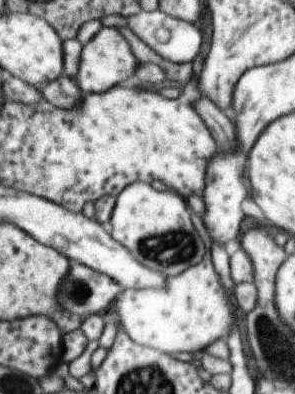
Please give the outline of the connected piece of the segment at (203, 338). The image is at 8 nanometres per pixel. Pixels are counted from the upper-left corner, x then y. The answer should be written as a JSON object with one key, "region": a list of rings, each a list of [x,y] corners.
{"region":[[[205,257],[200,264],[180,272],[178,277],[165,279],[164,287],[160,289],[154,287],[122,291],[122,295],[111,303],[109,311],[114,311],[120,327],[136,344],[168,353],[168,355],[176,352],[192,354],[203,353],[210,343],[228,335],[231,327],[236,325],[234,307],[233,309],[231,307],[233,303],[230,295],[220,285],[220,279],[214,271],[210,257]]]}

